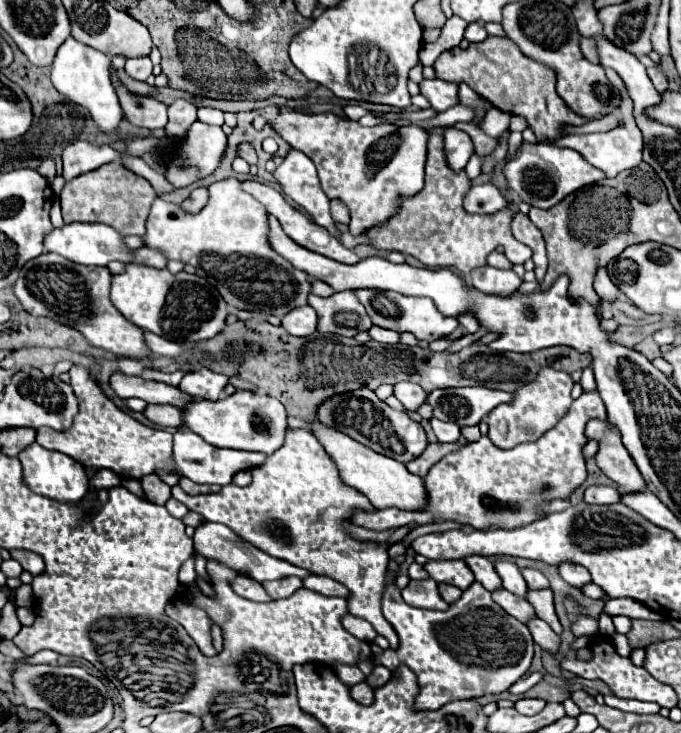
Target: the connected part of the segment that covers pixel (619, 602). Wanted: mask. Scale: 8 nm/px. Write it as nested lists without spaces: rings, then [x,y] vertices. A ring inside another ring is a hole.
[[[615,598],[615,600],[607,600],[603,612],[607,616],[629,616],[629,618],[645,618],[645,620],[663,620],[661,614],[649,610],[643,604],[633,602],[631,598]]]

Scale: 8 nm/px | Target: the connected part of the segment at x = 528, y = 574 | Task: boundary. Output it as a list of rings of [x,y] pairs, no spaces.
[[[523,568],[521,570],[527,586],[531,590],[539,590],[539,588],[549,588],[549,580],[539,572],[539,570],[533,570],[533,568]]]

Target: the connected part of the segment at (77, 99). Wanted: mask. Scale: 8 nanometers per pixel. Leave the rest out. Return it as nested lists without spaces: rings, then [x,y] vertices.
[[[67,38],[59,50],[57,56],[51,64],[51,82],[53,86],[71,98],[71,102],[87,108],[95,120],[95,124],[99,126],[99,130],[103,132],[115,132],[121,118],[123,118],[123,110],[119,106],[119,98],[115,94],[113,88],[113,80],[111,80],[111,58],[87,44],[77,42],[75,38]]]

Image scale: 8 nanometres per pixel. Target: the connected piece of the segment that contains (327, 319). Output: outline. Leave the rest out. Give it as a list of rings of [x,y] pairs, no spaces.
[[[337,292],[329,298],[311,294],[309,306],[313,306],[317,312],[317,332],[321,334],[341,334],[353,338],[357,332],[373,326],[355,292]]]

